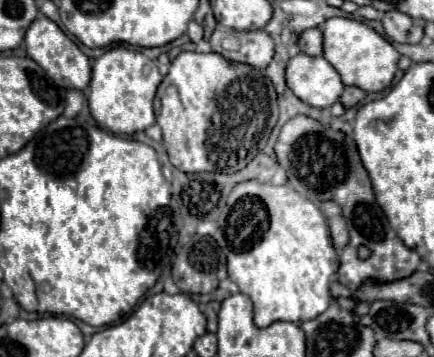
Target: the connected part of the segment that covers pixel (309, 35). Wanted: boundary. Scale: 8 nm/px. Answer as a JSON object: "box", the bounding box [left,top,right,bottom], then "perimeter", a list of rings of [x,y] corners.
{"box":[298,29,322,55],"perimeter":[[[308,29],[300,35],[300,41],[298,41],[298,47],[302,53],[306,55],[322,55],[322,31],[320,29]]]}

